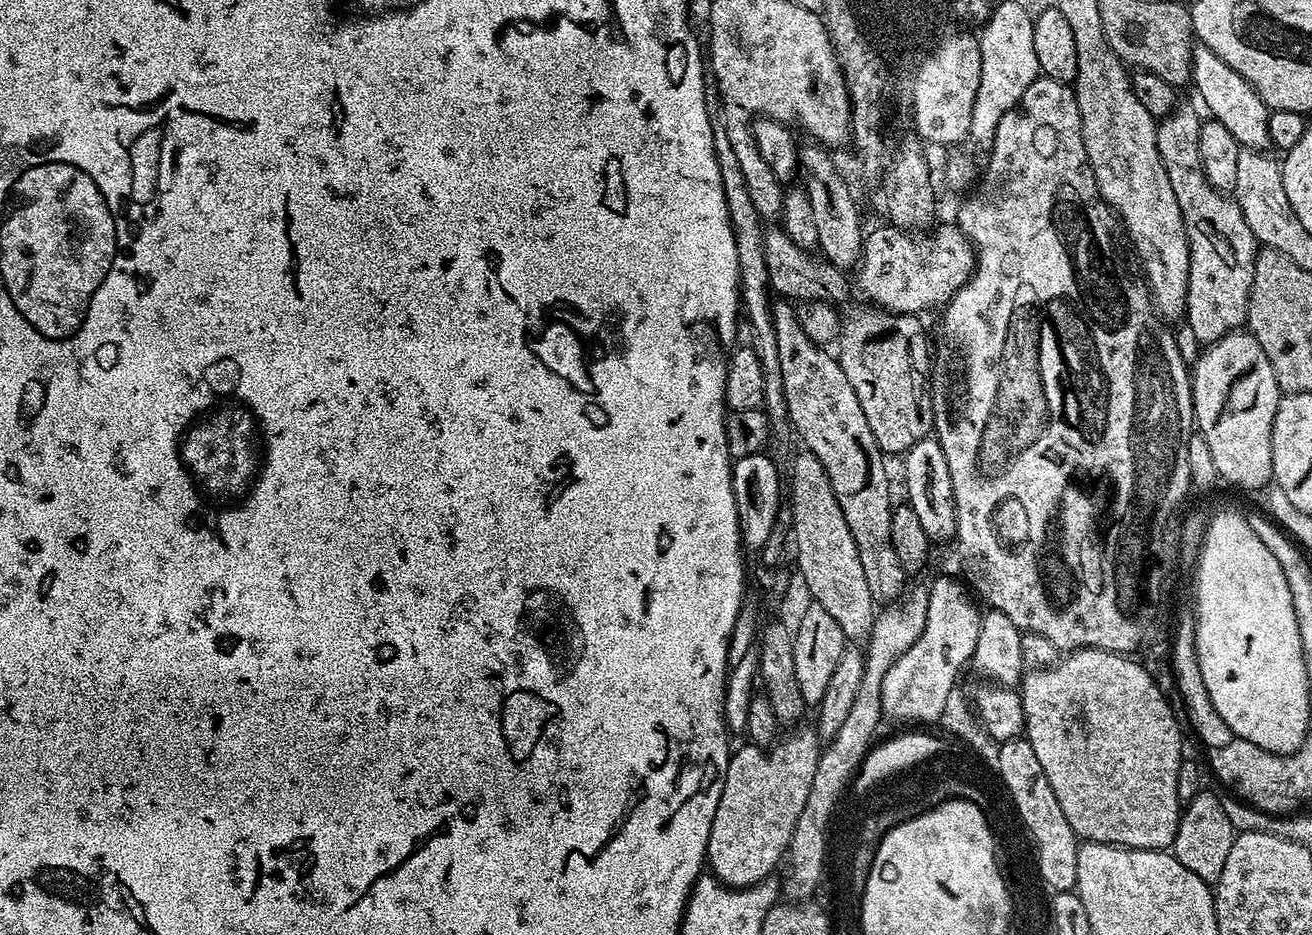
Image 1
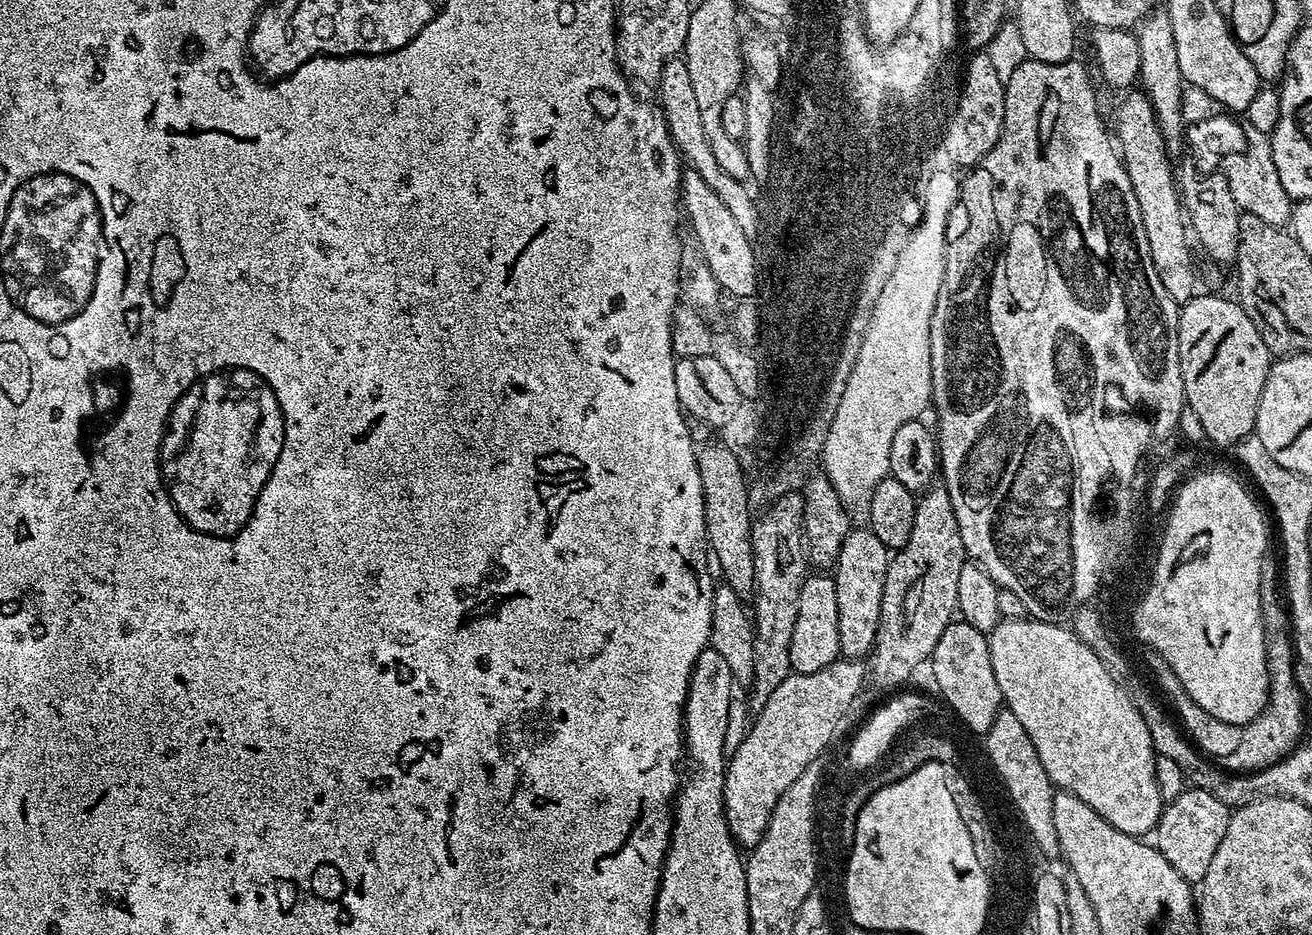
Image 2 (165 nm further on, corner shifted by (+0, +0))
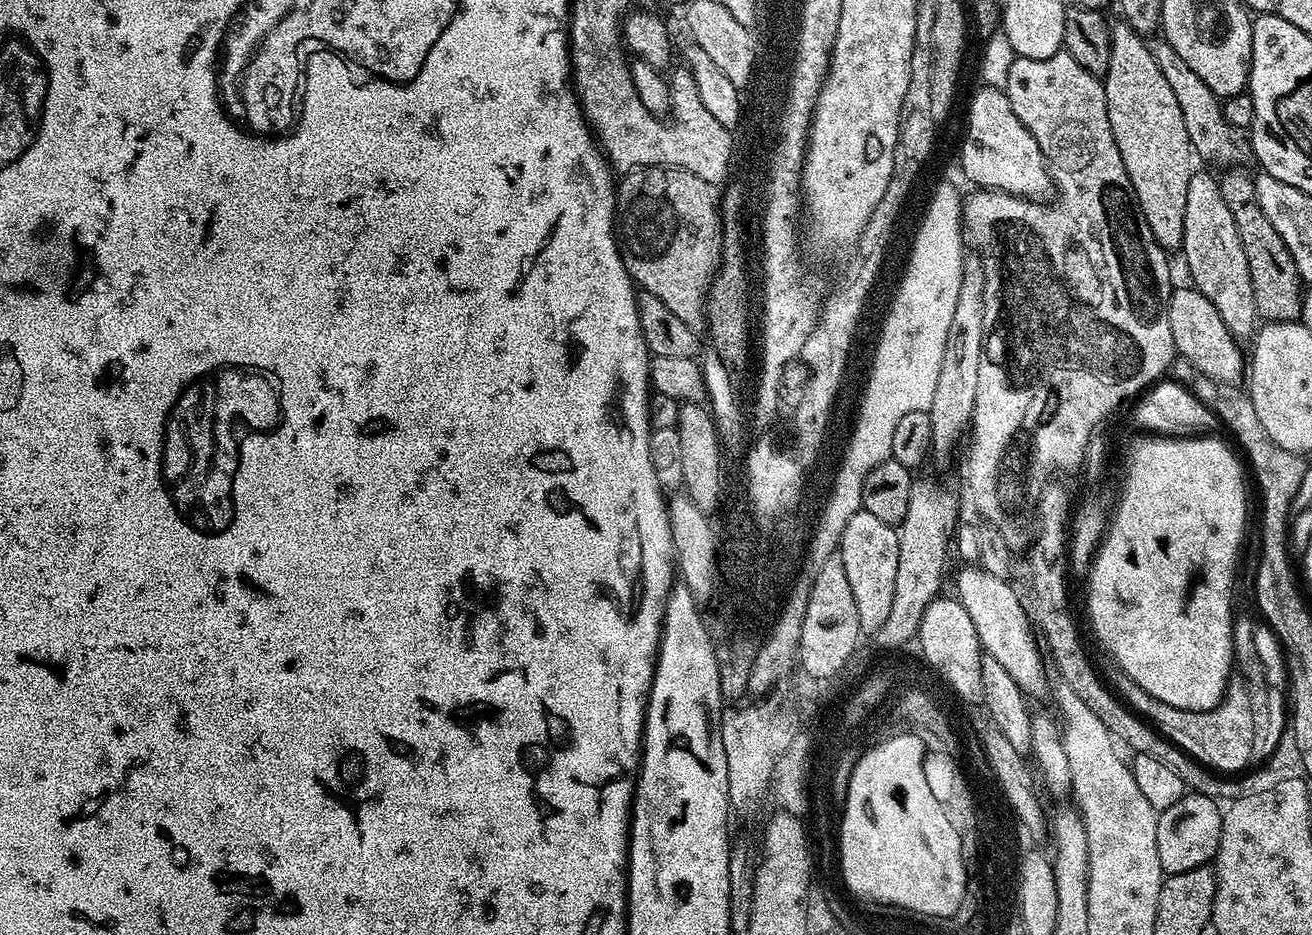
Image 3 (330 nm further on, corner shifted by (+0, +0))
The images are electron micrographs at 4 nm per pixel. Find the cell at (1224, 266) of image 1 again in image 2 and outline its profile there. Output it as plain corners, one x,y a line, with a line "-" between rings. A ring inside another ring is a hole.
1167,11
1158,12
1145,16
1136,32
1138,50
1142,54
1138,84
1154,110
1154,118
1160,127
1164,145
1169,153
1176,154
1180,144
1182,148
1185,143
1186,119
1182,112
1182,98
1186,85
1182,78
1182,70
1178,67
1178,50
1174,46
1174,26
1170,22

